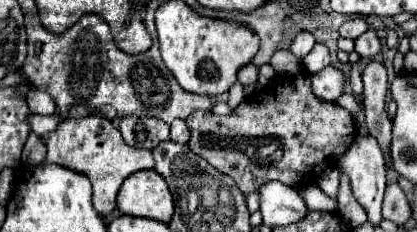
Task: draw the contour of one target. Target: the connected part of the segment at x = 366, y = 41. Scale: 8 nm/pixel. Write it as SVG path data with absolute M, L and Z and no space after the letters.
M370 29L370 31L362 33L362 35L356 39L356 53L358 53L360 57L364 57L364 59L380 53L380 39L378 39L376 31Z

